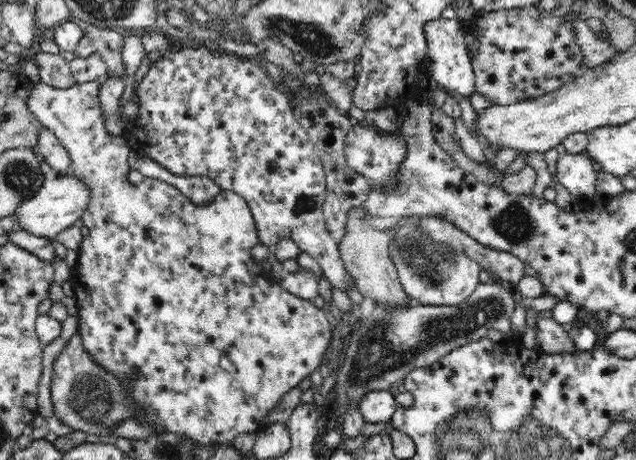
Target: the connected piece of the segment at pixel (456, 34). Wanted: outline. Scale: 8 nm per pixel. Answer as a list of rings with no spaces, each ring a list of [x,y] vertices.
[[[439,17],[437,20],[429,21],[424,25],[428,44],[428,73],[439,84],[450,91],[460,93],[470,98],[475,93],[476,79],[470,51],[467,50],[466,31],[461,21],[456,17],[445,19]]]

